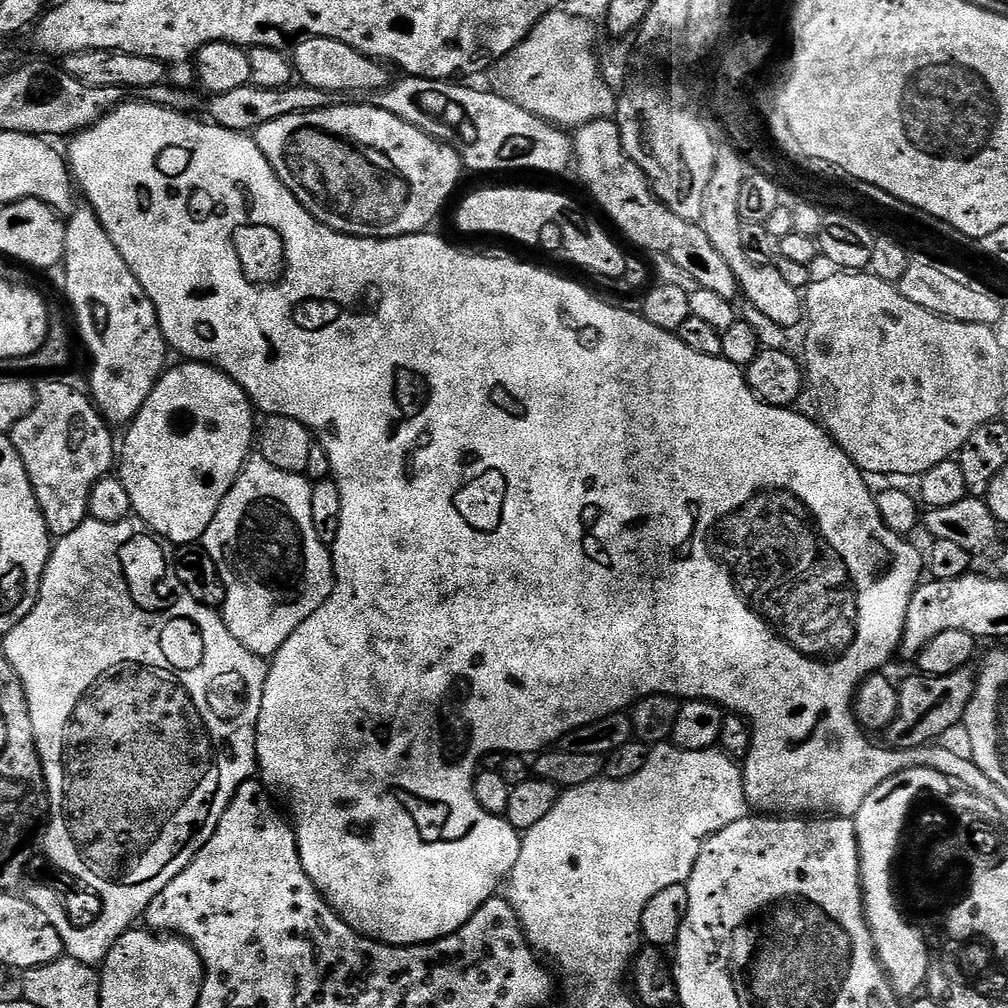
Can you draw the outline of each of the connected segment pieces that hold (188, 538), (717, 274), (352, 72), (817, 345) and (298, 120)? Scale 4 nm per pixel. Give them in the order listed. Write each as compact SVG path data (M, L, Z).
M180 362L177 368L169 367L164 375L157 380L154 390L150 394L150 398L146 398L142 410L138 410L138 414L133 418L131 424L127 425L125 432L128 433L124 436L124 444L122 440L118 448L118 475L122 486L126 486L126 494L130 494L133 513L139 520L146 522L146 526L150 526L150 530L157 532L162 539L167 540L173 546L203 541L210 522L214 522L214 514L218 514L218 506L222 506L226 494L230 494L230 490L234 486L238 474L244 468L245 462L248 461L249 456L253 455L254 437L258 432L258 420L257 417L252 417L252 412L254 413L254 405L242 390L242 386L238 386L238 382L234 382L234 378L227 376L215 364Z
M615 119L591 120L589 124L579 125L572 136L572 150L574 168L580 171L581 182L588 187L588 192L596 199L597 206L620 227L621 234L630 243L645 248L645 253L648 254L654 252L666 254L670 262L682 266L682 270L686 270L686 274L694 278L697 288L705 288L731 301L735 301L741 295L740 284L734 278L734 270L730 270L730 265L722 258L722 254L714 250L710 238L706 238L706 230L702 230L699 223L678 218L678 214L674 214L654 195L652 185L642 174L640 167L625 154L620 141L620 127L616 125Z
M308 36L300 42L301 44L290 52L292 66L299 83L310 86L314 90L375 94L380 89L388 87L390 83L390 77L388 77L390 68L387 63L354 50L354 46L346 46L346 42L321 36Z
M836 270L833 276L813 279L806 289L804 316L808 320L808 333L804 336L804 356L802 364L806 369L806 380L810 385L811 395L818 409L819 419L829 436L836 441L840 449L853 460L865 474L873 472L876 476L913 476L919 478L926 470L938 466L938 462L953 459L961 446L978 430L978 426L988 424L1001 415L1000 407L1004 404L1004 360L1006 353L996 337L995 327L987 324L967 324L957 320L948 320L945 316L922 310L914 306L910 298L900 293L895 284L882 282L882 278L872 275L868 270Z
M371 103L342 104L338 108L327 108L317 112L303 112L302 114L290 114L286 118L274 118L274 122L266 122L257 128L254 133L256 145L262 150L262 154L270 162L272 169L278 174L278 178L288 187L290 194L298 198L298 202L314 219L320 220L326 226L330 226L335 232L345 232L347 236L369 236L375 240L389 240L391 236L414 236L418 232L425 231L428 223L444 208L444 203L452 196L456 183L462 173L462 161L456 149L436 140L430 134L410 126L410 122L402 122L394 114L377 108Z

